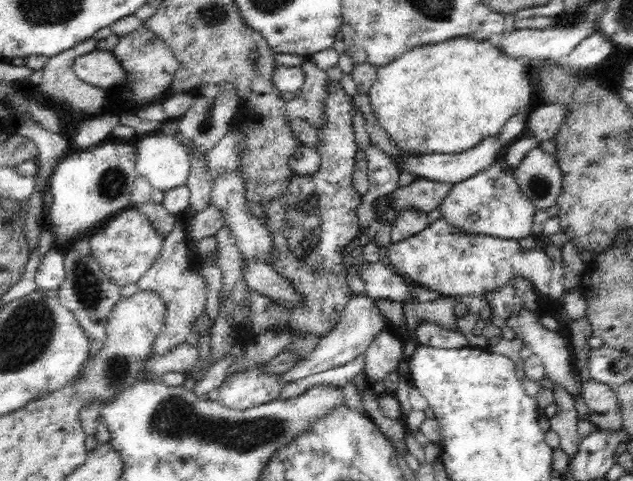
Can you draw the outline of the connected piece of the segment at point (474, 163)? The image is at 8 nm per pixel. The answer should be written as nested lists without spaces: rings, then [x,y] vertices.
[[[494,135],[481,140],[477,146],[462,153],[410,155],[409,153],[403,152],[398,160],[398,168],[400,170],[407,170],[415,178],[426,178],[432,181],[447,182],[454,185],[475,176],[480,170],[491,166],[499,158],[499,154],[504,156],[507,147],[504,147],[500,143],[498,135]]]

